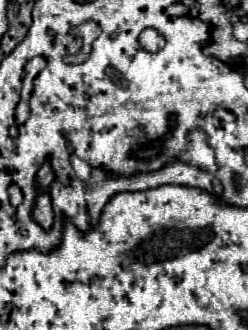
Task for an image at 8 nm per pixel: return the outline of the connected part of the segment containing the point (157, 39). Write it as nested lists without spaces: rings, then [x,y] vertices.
[[[145,29],[145,31],[139,35],[139,43],[141,43],[141,47],[143,47],[145,51],[155,53],[155,51],[163,49],[165,37],[163,37],[157,29]]]

